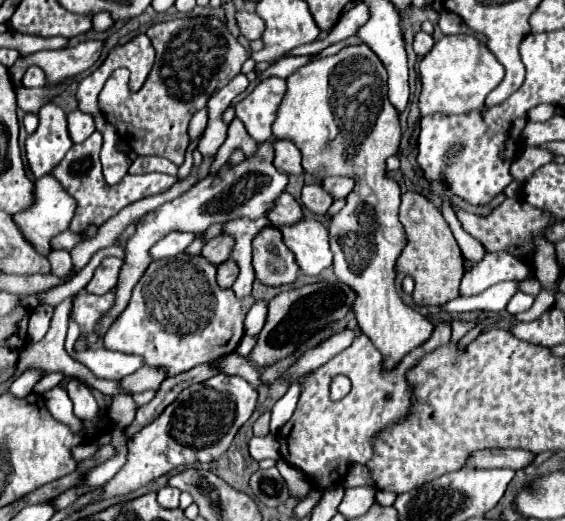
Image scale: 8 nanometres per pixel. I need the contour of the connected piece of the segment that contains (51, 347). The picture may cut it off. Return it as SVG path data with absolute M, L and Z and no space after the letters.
M75 296L62 300L56 308L54 308L54 314L52 314L52 324L50 324L50 330L48 334L44 336L44 340L36 342L36 344L28 344L26 352L20 356L18 360L18 372L26 372L26 370L38 370L38 372L44 372L44 374L50 374L50 372L62 372L66 376L75 376L85 381L88 385L99 390L100 392L114 396L116 394L126 394L116 380L104 380L99 379L92 374L92 372L80 362L76 362L66 350L64 350L64 338L66 338L66 330L68 330L68 314L70 314L70 308L72 308L72 302L74 302Z

